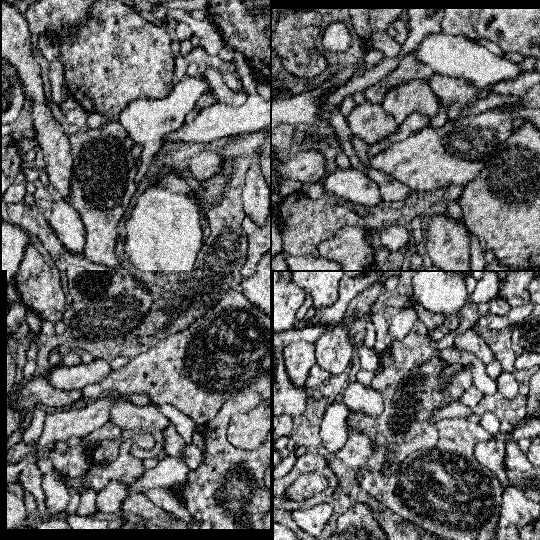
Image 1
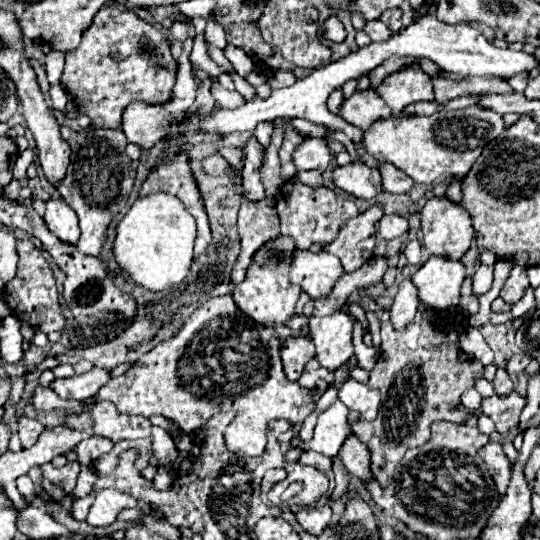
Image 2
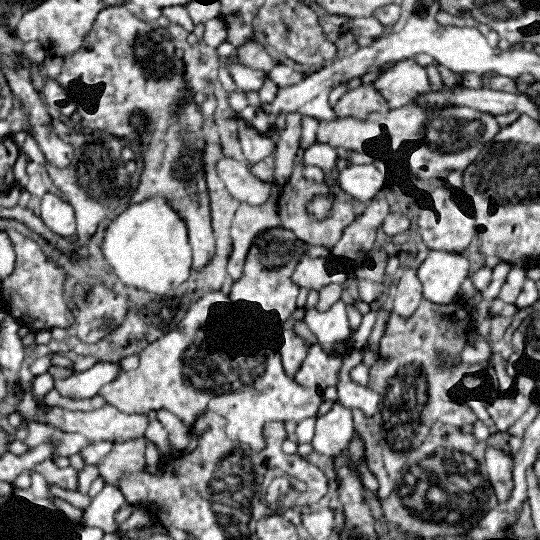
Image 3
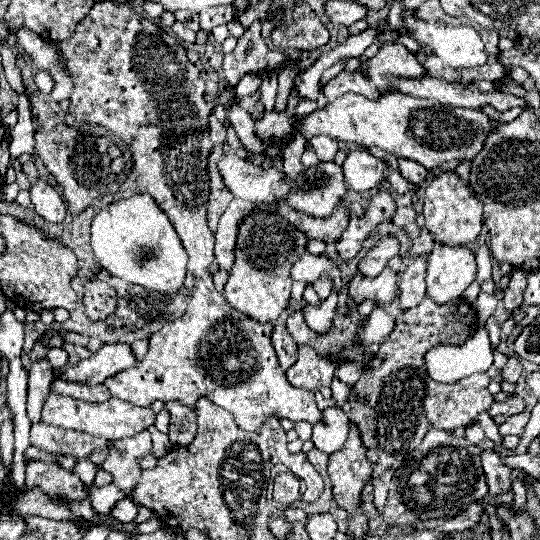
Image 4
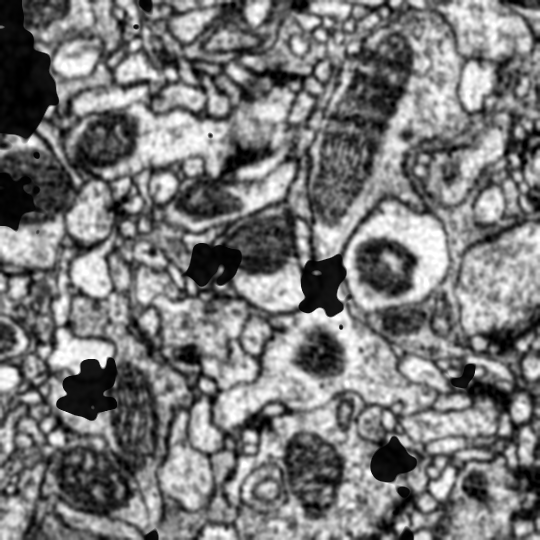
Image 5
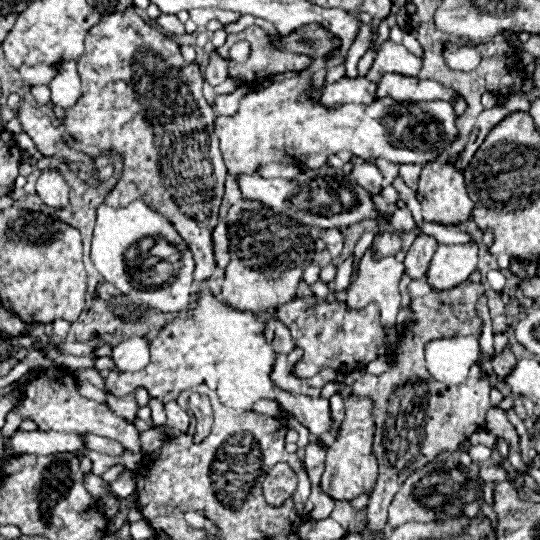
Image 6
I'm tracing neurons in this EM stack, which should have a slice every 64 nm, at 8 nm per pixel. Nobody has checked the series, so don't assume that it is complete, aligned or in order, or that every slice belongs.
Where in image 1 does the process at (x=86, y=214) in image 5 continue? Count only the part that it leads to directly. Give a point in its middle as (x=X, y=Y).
(x=449, y=240)

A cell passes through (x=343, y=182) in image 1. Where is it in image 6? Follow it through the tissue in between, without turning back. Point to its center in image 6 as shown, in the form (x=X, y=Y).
(x=367, y=175)

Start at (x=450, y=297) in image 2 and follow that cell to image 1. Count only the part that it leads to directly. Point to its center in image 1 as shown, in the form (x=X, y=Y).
(x=435, y=289)

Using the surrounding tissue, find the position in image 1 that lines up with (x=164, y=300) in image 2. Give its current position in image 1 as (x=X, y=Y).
(x=170, y=288)

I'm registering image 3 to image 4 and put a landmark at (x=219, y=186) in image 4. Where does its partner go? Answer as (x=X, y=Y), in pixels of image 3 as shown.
(x=225, y=191)

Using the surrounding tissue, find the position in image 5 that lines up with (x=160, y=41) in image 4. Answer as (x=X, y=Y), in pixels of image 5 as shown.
(x=387, y=36)

